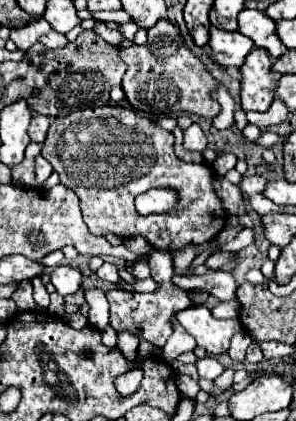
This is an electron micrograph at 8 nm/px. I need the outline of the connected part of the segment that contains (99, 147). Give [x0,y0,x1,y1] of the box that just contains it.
[41,105,227,253]

